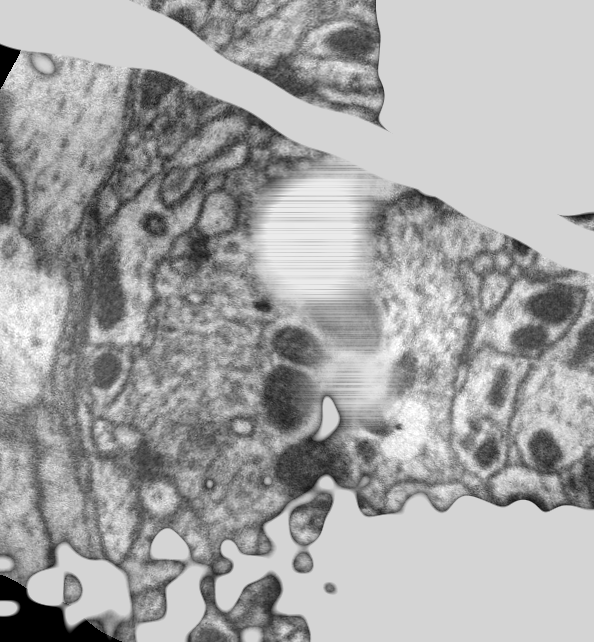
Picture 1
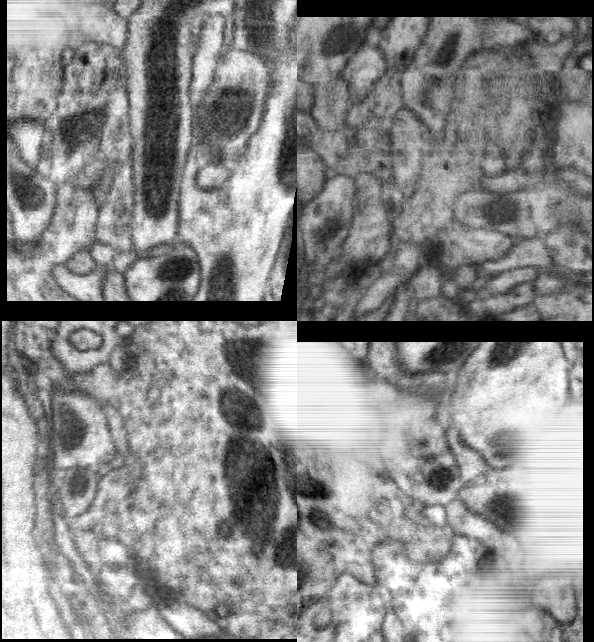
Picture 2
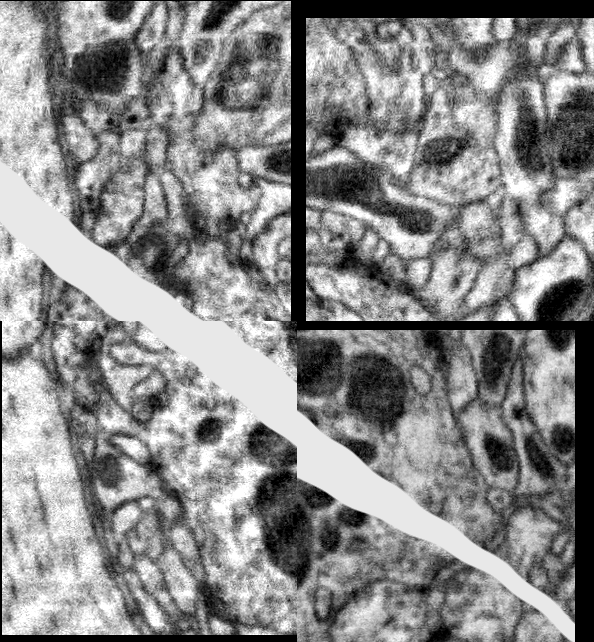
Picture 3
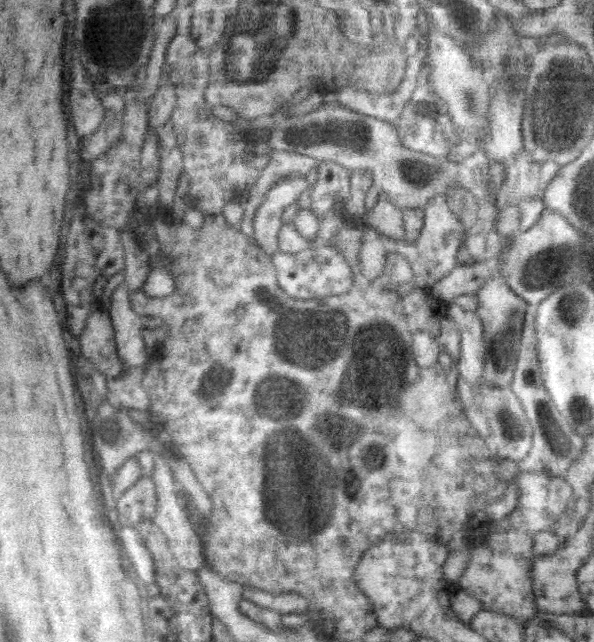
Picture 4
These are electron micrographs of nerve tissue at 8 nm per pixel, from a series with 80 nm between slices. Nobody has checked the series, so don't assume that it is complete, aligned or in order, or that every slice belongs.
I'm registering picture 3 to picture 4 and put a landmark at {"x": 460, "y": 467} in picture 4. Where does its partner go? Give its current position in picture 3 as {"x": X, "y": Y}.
{"x": 454, "y": 500}

